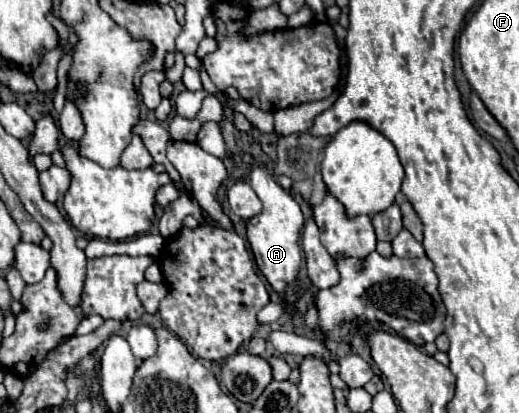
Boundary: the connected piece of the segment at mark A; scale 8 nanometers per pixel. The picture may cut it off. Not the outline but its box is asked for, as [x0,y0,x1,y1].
[246,166,304,294]

